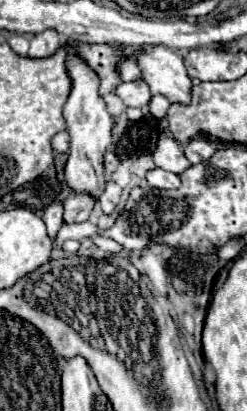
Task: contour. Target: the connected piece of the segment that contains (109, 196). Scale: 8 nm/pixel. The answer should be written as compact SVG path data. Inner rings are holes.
M109 180L103 196L99 198L99 204L101 204L105 214L113 212L113 208L119 204L119 196L121 196L121 186L117 186L113 180Z

